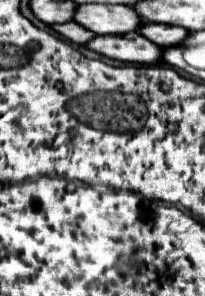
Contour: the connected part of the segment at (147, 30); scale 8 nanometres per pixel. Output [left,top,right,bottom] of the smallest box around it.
[139,23,187,47]

